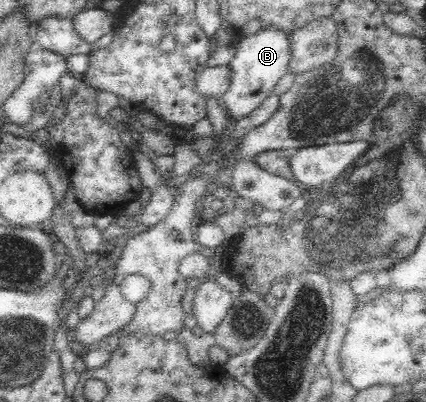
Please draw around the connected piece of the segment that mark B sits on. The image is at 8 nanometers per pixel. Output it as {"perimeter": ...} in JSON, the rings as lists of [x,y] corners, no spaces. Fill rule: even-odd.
{"perimeter":[[[280,29],[260,31],[237,42],[234,55],[226,65],[230,71],[230,84],[226,92],[219,97],[231,120],[237,121],[247,117],[271,95],[276,82],[286,74],[288,62],[290,62],[290,38]]]}

